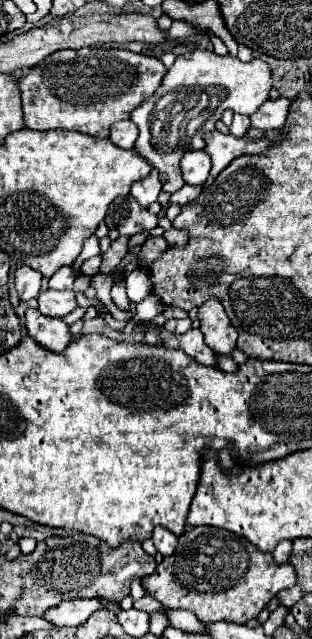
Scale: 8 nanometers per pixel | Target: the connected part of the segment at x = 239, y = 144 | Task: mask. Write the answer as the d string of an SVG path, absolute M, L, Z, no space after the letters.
M219 130L205 132L205 152L211 156L211 162L213 162L211 174L209 174L209 184L237 156L255 154L255 150L257 150L257 154L261 154L261 152L269 150L273 144L281 142L283 136L285 136L285 130L267 130L261 138L249 138L247 134L233 136L233 134L223 134Z

